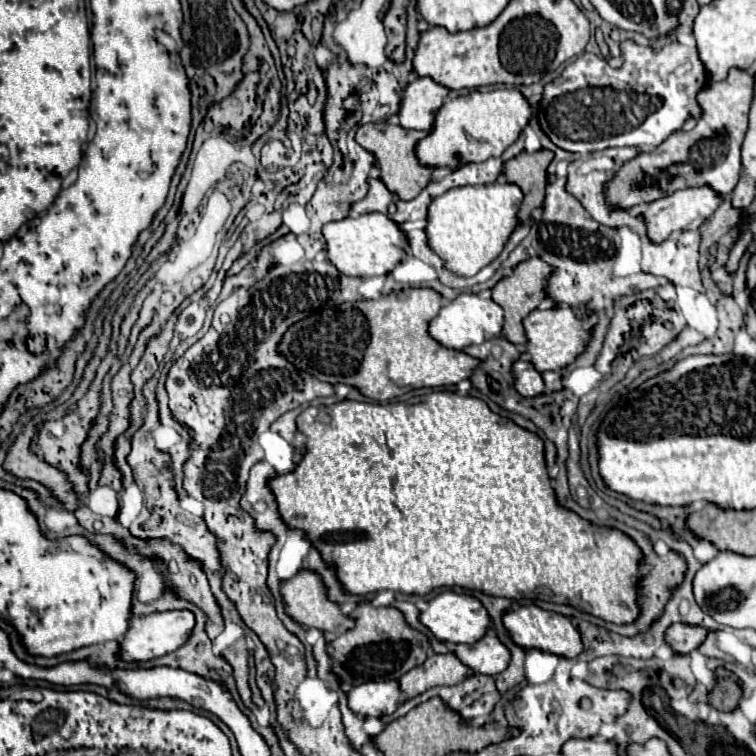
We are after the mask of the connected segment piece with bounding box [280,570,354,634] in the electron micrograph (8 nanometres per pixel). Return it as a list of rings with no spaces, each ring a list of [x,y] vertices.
[[[302,570],[302,572],[294,574],[290,580],[282,582],[280,596],[282,596],[282,604],[284,604],[286,614],[294,622],[298,622],[300,626],[316,628],[316,630],[322,630],[324,634],[342,634],[342,632],[350,630],[350,626],[354,626],[354,622],[350,622],[350,618],[346,618],[340,612],[340,606],[326,598],[326,588],[322,586],[320,576],[314,574],[314,572]]]

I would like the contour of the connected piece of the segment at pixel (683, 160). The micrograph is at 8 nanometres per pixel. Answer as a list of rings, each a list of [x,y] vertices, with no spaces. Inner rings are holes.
[[[730,70],[722,82],[708,82],[696,96],[702,108],[698,124],[690,132],[678,130],[670,134],[652,152],[642,152],[622,164],[622,168],[604,184],[606,204],[616,208],[632,208],[644,202],[654,202],[660,196],[668,196],[682,188],[700,186],[710,186],[716,194],[728,196],[740,180],[740,148],[748,129],[752,86],[754,76],[744,70]]]

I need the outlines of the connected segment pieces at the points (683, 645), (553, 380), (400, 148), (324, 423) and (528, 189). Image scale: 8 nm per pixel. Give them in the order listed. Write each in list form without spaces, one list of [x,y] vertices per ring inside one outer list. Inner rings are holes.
[[[670,624],[666,628],[664,640],[676,654],[690,654],[696,650],[702,640],[706,638],[708,630],[702,626],[688,626],[688,624]]]
[[[546,372],[546,374],[542,374],[542,380],[544,380],[544,386],[546,386],[544,394],[562,390],[562,372]]]
[[[386,122],[362,124],[356,132],[356,142],[376,158],[376,166],[380,168],[380,180],[400,200],[416,198],[418,192],[430,182],[432,170],[422,170],[422,166],[418,166],[418,162],[414,162],[414,142],[418,142],[418,138],[424,138],[426,134],[428,132],[402,130],[402,126],[398,126],[398,124],[390,126]]]
[[[450,390],[430,392],[420,396],[414,404],[406,402],[388,402],[388,404],[372,404],[372,402],[354,402],[342,400],[332,406],[310,406],[296,418],[296,428],[306,436],[306,452],[296,464],[296,468],[288,474],[278,474],[268,480],[268,490],[274,494],[278,504],[278,512],[282,522],[292,530],[302,530],[306,540],[320,552],[322,560],[336,570],[336,578],[342,584],[344,594],[372,594],[378,590],[392,590],[402,594],[420,594],[426,596],[436,588],[452,588],[460,586],[466,590],[478,590],[488,596],[504,596],[504,598],[528,598],[528,600],[544,600],[554,604],[570,604],[572,608],[602,618],[614,624],[628,624],[638,618],[636,606],[636,578],[634,574],[640,568],[640,550],[638,546],[618,530],[598,528],[590,522],[582,520],[578,514],[556,504],[556,494],[550,486],[546,462],[544,462],[544,446],[542,440],[516,426],[512,420],[506,420],[494,414],[482,400],[472,396],[460,396]]]
[[[538,150],[534,154],[520,152],[518,156],[504,162],[502,174],[506,176],[508,184],[516,184],[524,200],[518,210],[518,218],[526,220],[532,210],[540,208],[544,202],[544,188],[546,188],[546,166],[552,160],[552,152]]]

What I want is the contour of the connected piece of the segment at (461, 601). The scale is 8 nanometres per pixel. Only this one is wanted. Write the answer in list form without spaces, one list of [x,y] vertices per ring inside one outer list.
[[[440,592],[428,602],[428,608],[418,614],[418,620],[440,640],[440,642],[454,642],[454,644],[470,644],[482,638],[490,626],[490,616],[486,608],[468,594],[458,594],[458,592]]]

